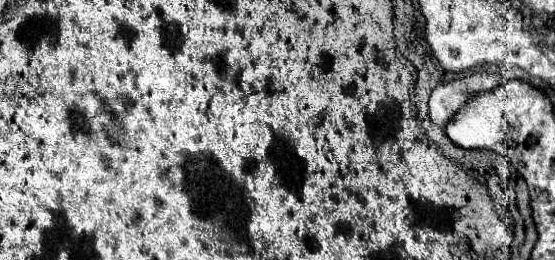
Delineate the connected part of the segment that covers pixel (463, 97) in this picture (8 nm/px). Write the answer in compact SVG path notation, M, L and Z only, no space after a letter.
M473 73L463 79L441 83L433 89L429 97L429 117L437 127L447 127L447 123L477 95L491 91L497 85L497 75L493 73Z

